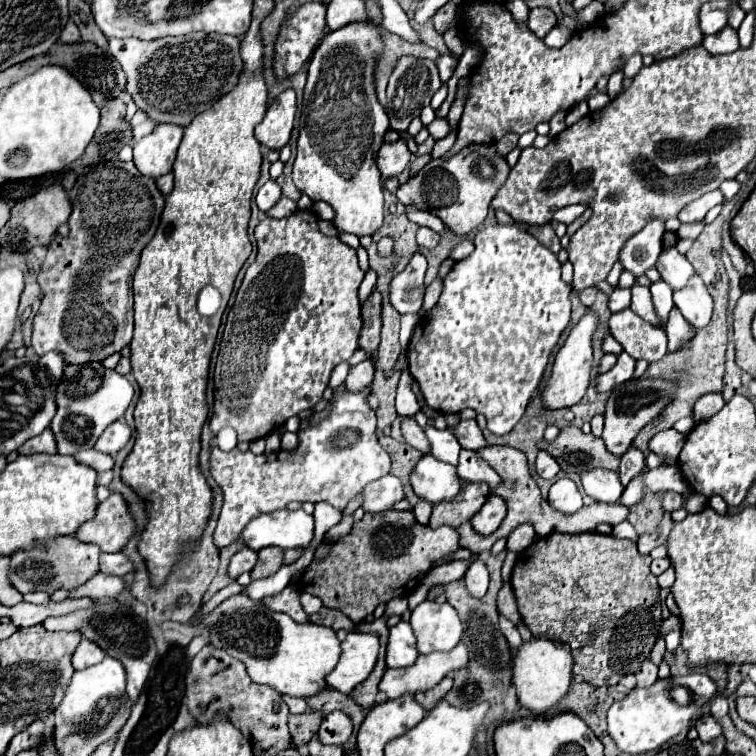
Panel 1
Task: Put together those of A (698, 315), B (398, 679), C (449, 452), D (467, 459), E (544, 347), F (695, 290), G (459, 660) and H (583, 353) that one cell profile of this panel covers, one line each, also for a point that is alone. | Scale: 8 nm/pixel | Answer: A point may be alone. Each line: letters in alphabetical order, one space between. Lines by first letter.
A F
B G
C
D
E
H

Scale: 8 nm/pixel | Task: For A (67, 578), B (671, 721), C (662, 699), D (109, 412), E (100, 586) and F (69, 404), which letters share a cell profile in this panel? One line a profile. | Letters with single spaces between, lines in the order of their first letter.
A
B C
D F
E

